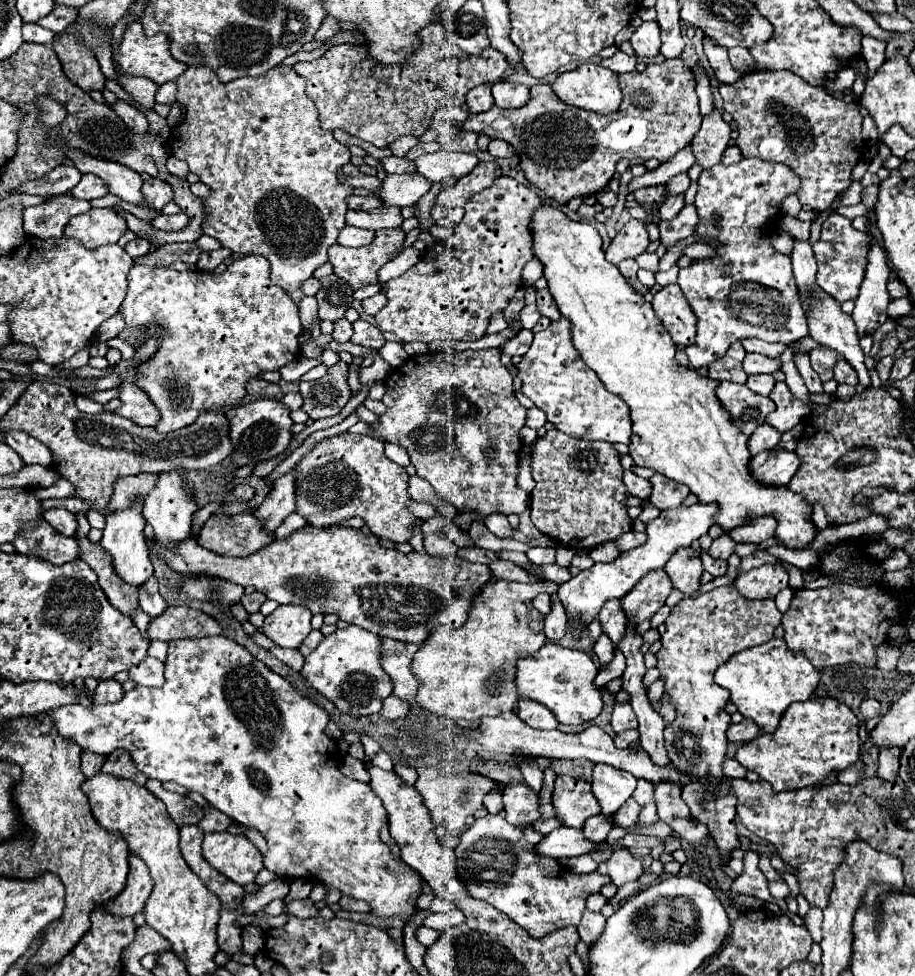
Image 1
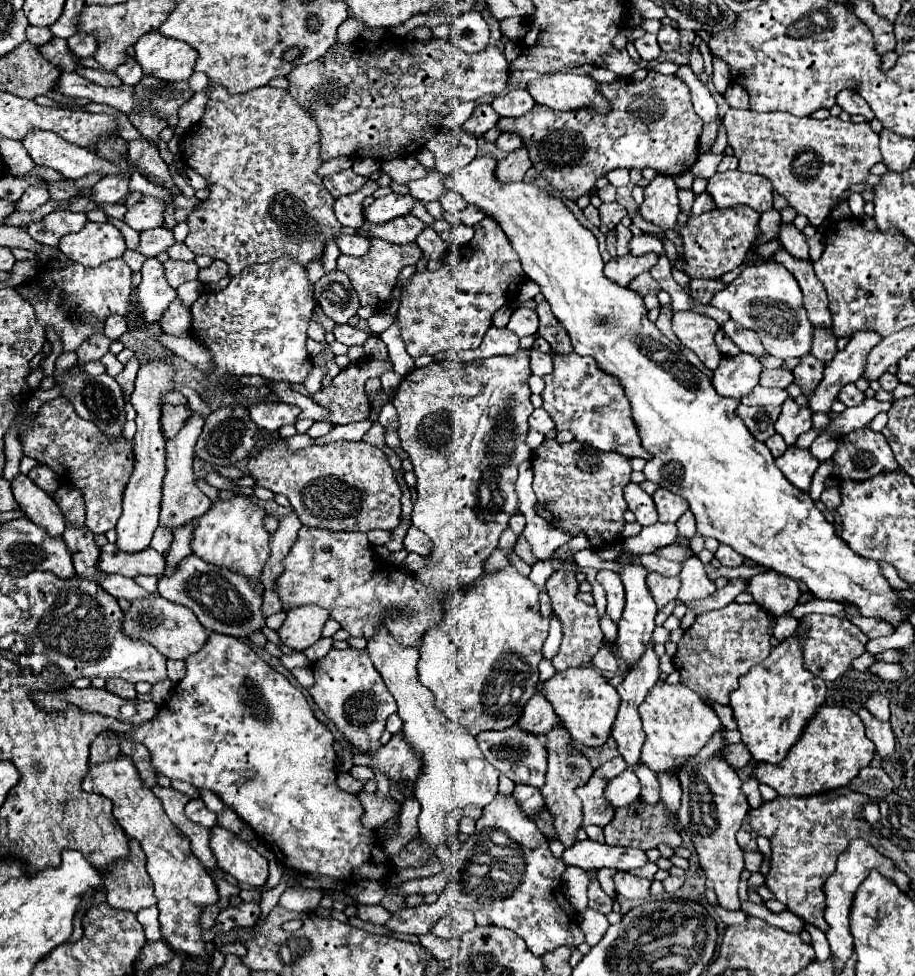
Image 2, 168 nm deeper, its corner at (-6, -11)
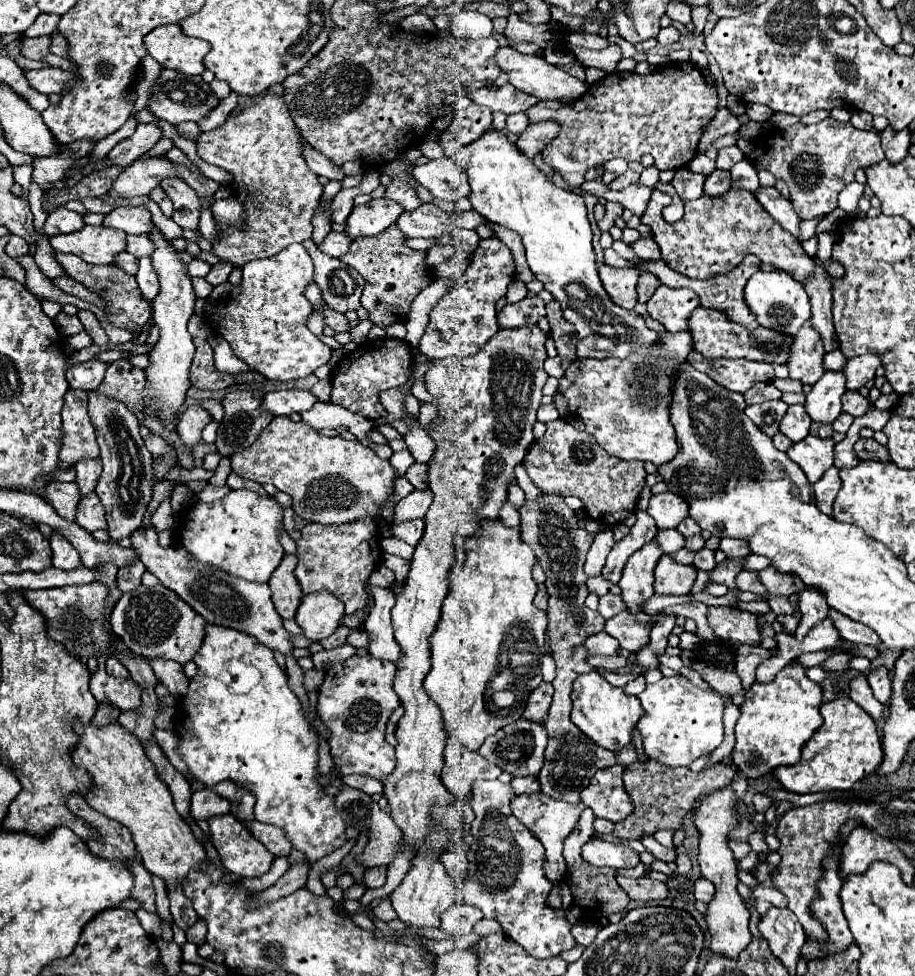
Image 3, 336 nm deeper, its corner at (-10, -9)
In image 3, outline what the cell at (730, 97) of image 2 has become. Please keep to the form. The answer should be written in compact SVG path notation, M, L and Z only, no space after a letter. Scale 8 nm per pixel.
M746 105L746 115L752 119L752 121L768 121L772 111L766 109L764 105Z

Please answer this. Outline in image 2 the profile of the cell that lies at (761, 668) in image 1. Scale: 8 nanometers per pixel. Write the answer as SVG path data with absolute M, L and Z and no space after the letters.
M790 635L766 657L766 661L762 661L758 667L752 667L746 675L742 675L740 687L736 691L732 691L732 695L730 695L730 707L734 711L738 731L742 733L742 743L750 751L752 759L756 763L780 763L786 759L790 747L800 739L804 727L816 715L816 711L824 703L824 699L826 699L826 683L822 679L810 675L804 669L800 637Z

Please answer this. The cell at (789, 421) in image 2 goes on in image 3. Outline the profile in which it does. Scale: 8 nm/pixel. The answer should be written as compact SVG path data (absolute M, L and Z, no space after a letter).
M790 405L786 415L782 417L782 423L780 423L780 431L794 443L802 441L806 435L808 435L808 429L810 429L810 417L804 409L804 405Z

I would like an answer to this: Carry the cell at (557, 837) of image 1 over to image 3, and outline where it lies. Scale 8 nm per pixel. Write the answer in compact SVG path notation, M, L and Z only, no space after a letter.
M590 839L582 847L582 859L596 867L636 867L640 863L640 855L628 843L608 843L602 839Z

